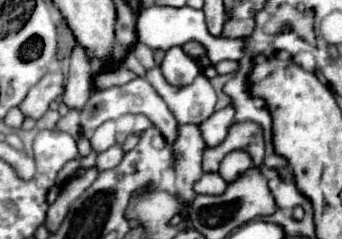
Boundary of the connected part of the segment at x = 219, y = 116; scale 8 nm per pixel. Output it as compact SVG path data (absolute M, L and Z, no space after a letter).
M225 107L221 111L215 111L207 121L203 121L199 125L207 147L215 147L225 139L225 133L229 131L229 127L233 123L233 115L235 115L233 107Z

